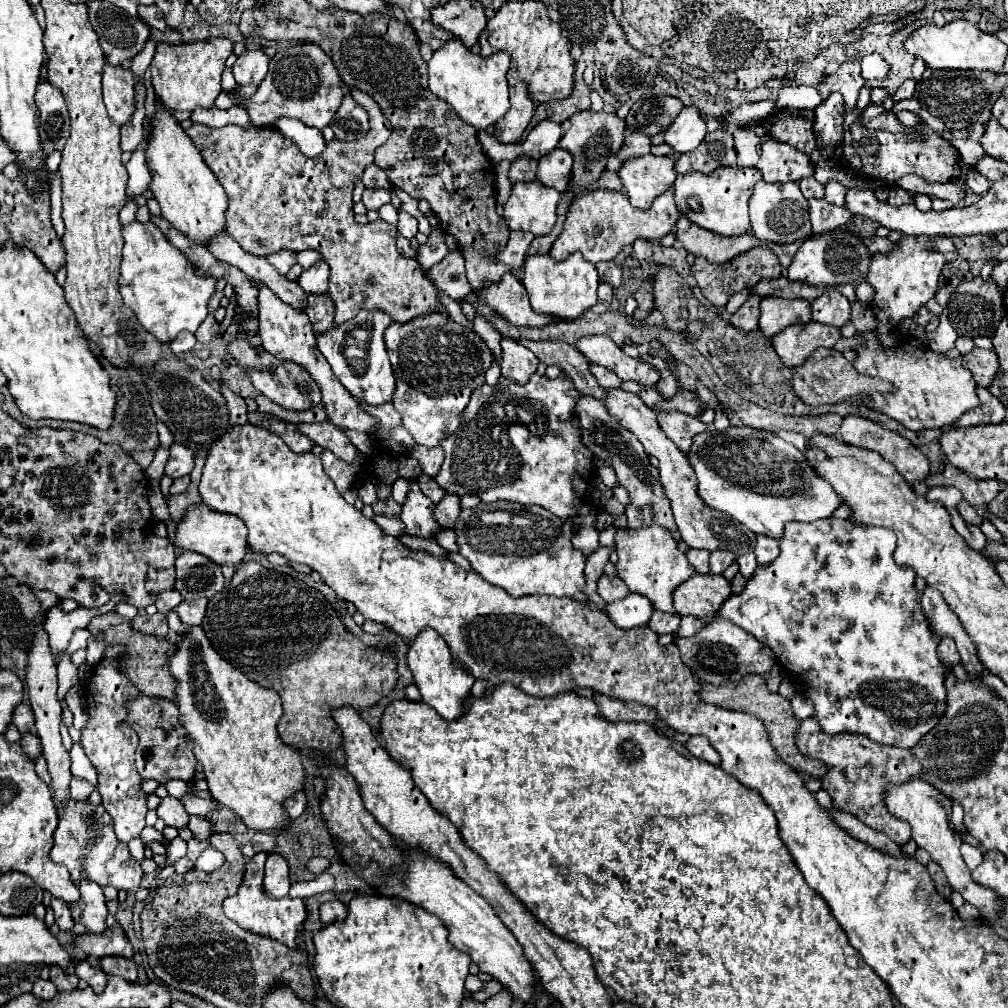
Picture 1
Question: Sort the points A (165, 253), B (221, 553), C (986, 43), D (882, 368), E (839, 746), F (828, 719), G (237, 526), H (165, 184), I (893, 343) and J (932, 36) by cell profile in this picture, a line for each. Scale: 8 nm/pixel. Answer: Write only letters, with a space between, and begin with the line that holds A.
A
B G
C J
D I
E
F
H

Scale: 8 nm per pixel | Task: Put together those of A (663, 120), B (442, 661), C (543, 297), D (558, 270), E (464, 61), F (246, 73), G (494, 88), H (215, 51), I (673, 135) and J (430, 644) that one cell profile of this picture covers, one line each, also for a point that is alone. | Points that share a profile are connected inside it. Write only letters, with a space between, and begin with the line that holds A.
A
B J
C D
E G
F
H
I

